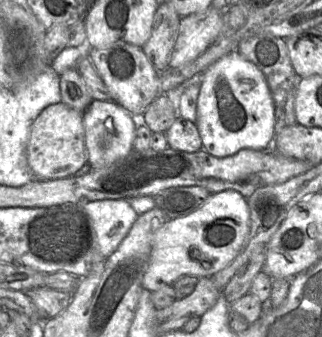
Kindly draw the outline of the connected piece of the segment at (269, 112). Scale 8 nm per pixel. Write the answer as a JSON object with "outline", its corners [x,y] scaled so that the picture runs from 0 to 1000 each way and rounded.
{"outline":[[[733,148],[696,163],[627,220],[606,365],[630,442],[668,466],[702,466],[752,442],[845,436],[854,315],[811,208]]]}

